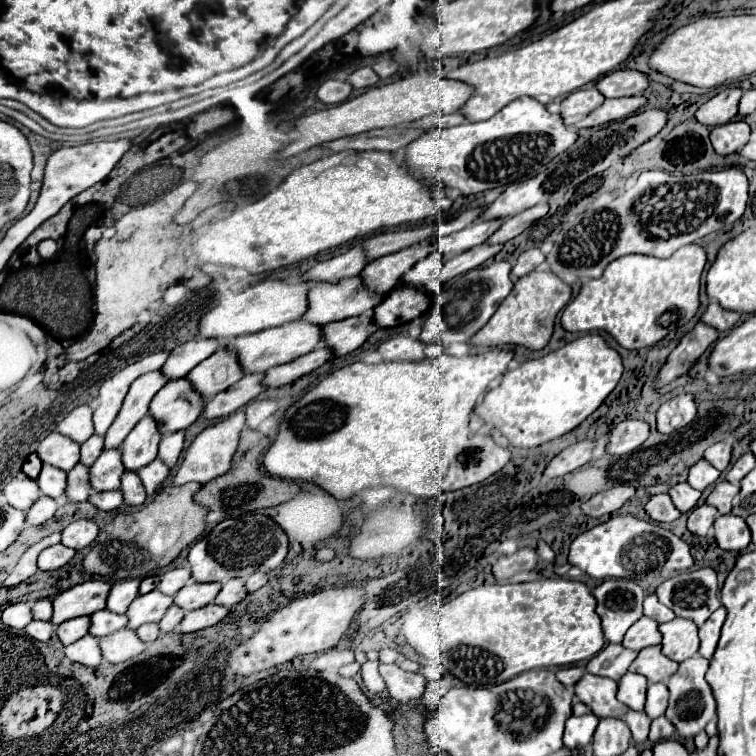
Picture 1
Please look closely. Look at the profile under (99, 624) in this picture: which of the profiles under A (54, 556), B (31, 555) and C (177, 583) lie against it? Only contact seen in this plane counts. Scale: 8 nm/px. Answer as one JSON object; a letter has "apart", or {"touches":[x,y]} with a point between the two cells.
{"A":"apart","B":"apart","C":"apart"}

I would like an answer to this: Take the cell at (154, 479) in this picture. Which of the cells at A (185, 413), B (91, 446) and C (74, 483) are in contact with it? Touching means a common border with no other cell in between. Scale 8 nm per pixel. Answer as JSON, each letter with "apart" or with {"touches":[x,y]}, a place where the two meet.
{"A":"apart","B":"apart","C":"apart"}

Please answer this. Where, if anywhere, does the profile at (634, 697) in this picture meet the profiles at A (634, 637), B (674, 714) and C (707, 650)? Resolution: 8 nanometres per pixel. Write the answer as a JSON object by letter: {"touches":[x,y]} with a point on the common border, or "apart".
{"A":"apart","B":"apart","C":"apart"}

